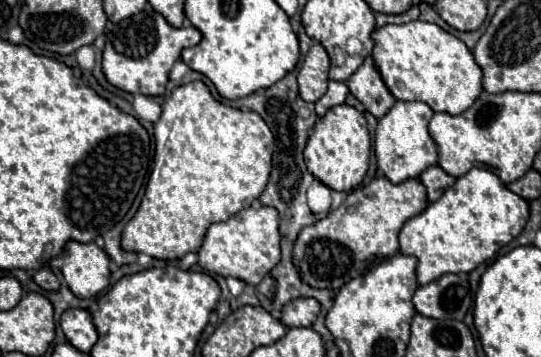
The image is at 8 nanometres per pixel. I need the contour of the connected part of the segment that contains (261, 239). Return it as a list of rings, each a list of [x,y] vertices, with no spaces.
[[[259,205],[247,207],[237,215],[231,215],[227,221],[213,223],[207,229],[205,241],[199,249],[199,265],[205,271],[237,277],[249,285],[259,285],[263,277],[279,263],[281,259],[281,235],[279,235],[279,211],[275,207]]]

